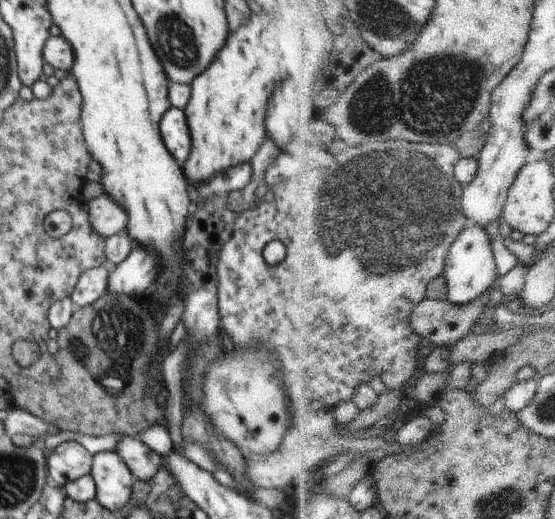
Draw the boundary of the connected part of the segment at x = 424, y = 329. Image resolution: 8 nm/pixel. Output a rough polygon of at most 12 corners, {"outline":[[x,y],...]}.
{"outline":[[426,299],[412,315],[418,336],[451,348],[490,300]]}

